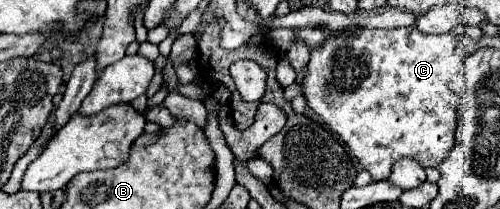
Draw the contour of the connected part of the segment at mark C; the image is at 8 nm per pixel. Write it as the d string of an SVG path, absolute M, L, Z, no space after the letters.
M400 27L400 29L360 29L354 31L348 37L340 37L340 35L330 35L322 45L314 47L310 51L310 61L306 65L306 73L302 79L302 91L306 95L306 103L308 107L320 115L330 131L334 135L340 137L341 144L347 152L354 157L357 162L372 173L374 181L382 181L390 177L390 169L394 165L394 161L402 159L402 157L410 157L410 159L418 159L418 163L422 167L436 167L444 157L446 151L450 151L450 147L454 145L454 131L456 131L456 109L458 109L458 99L464 93L464 61L466 61L468 53L460 43L458 35L452 33L444 33L444 35L424 35L420 33L416 27Z

